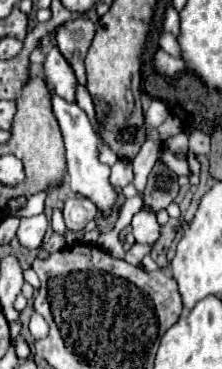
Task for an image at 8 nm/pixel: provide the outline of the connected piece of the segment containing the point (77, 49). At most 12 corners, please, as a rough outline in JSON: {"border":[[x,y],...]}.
{"border":[[88,18],[66,22],[56,32],[64,58],[86,86],[84,58],[96,28]]}

